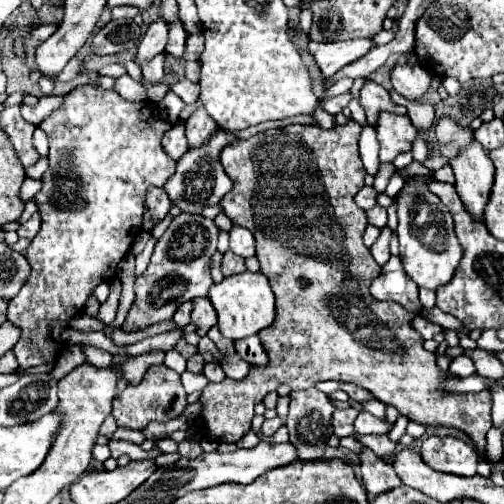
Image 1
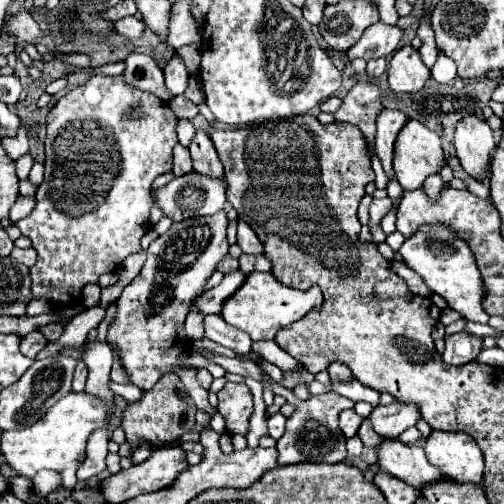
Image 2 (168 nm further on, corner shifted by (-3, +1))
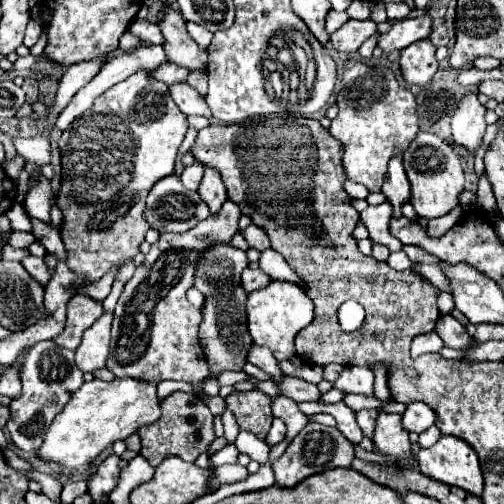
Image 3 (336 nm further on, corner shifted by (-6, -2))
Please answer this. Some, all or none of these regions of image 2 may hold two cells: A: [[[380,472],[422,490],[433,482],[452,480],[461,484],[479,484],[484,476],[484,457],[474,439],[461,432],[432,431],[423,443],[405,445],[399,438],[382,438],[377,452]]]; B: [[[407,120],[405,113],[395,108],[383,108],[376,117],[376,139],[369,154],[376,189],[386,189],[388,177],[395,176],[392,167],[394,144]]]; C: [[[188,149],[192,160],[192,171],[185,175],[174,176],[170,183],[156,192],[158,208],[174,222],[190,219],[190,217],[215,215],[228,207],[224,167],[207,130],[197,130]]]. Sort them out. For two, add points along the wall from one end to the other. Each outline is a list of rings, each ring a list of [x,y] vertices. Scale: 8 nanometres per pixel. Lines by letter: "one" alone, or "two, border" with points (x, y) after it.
A: two, border (422, 443), (426, 458), (448, 479)
B: two, border (372, 149), (375, 151), (383, 171), (388, 176)
C: two, border (192, 170), (196, 170), (203, 175), (223, 176)

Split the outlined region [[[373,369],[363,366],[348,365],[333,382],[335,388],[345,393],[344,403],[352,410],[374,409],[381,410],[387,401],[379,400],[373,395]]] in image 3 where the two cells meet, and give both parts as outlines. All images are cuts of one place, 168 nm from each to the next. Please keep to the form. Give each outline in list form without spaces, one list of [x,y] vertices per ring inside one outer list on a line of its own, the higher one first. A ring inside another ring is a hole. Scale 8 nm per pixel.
[[[348,365],[333,382],[335,388],[339,388],[345,394],[355,393],[365,396],[373,395],[373,382],[375,374],[373,369],[363,366]]]
[[[355,393],[345,394],[343,401],[349,408],[355,411],[357,409],[374,409],[380,411],[382,406],[387,403],[387,401],[379,400],[374,395],[365,396]]]

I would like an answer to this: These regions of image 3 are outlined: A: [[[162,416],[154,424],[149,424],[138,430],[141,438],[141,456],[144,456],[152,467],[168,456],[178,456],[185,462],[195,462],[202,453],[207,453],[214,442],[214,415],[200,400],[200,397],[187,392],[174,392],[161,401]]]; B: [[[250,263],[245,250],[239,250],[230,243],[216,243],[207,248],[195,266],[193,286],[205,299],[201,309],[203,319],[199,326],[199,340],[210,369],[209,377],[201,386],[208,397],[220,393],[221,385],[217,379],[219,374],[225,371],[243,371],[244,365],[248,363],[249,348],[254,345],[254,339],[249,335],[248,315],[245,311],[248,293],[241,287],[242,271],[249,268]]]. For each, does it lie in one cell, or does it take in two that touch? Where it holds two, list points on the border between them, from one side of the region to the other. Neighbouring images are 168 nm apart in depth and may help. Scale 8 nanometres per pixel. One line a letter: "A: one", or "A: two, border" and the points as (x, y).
A: one
B: one

